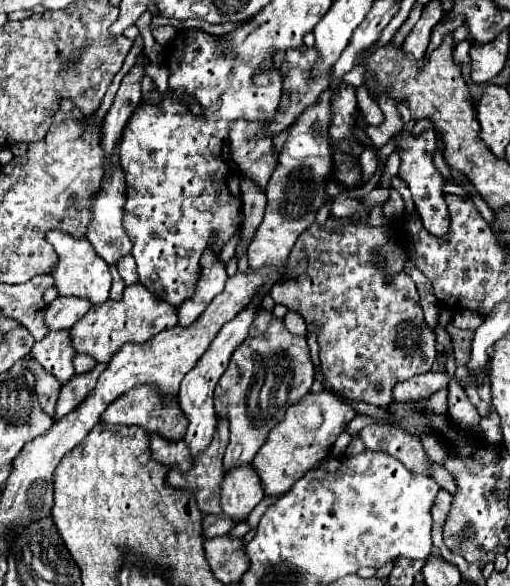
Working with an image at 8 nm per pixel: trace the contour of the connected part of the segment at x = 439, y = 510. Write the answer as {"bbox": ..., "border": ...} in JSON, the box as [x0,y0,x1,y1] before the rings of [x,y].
{"bbox":[431,491,453,551],"border":[[[439,491],[435,501],[433,501],[433,509],[431,509],[431,515],[433,515],[433,545],[443,551],[447,549],[445,543],[443,543],[443,523],[445,523],[445,517],[449,513],[449,507],[451,507],[451,501],[453,497],[447,493],[447,491]]]}

